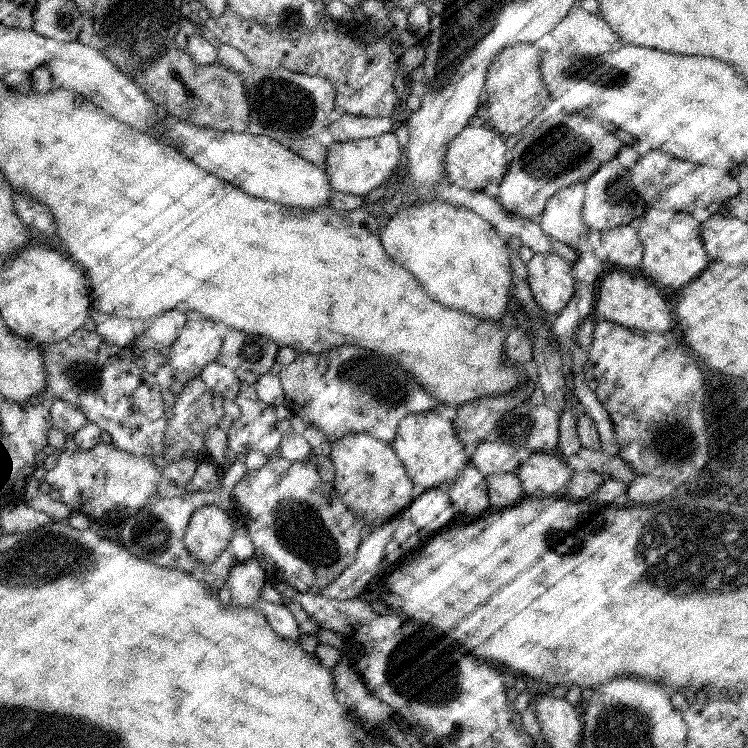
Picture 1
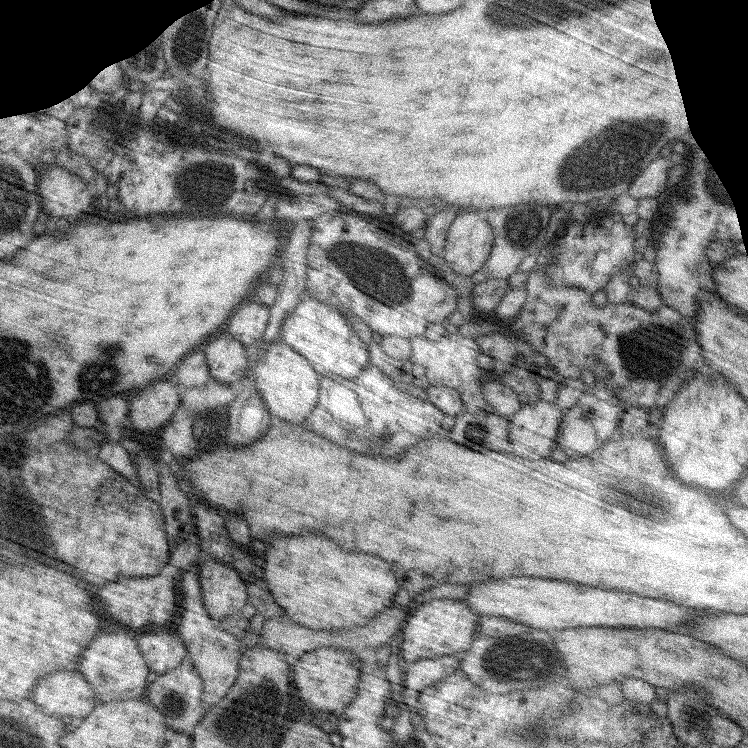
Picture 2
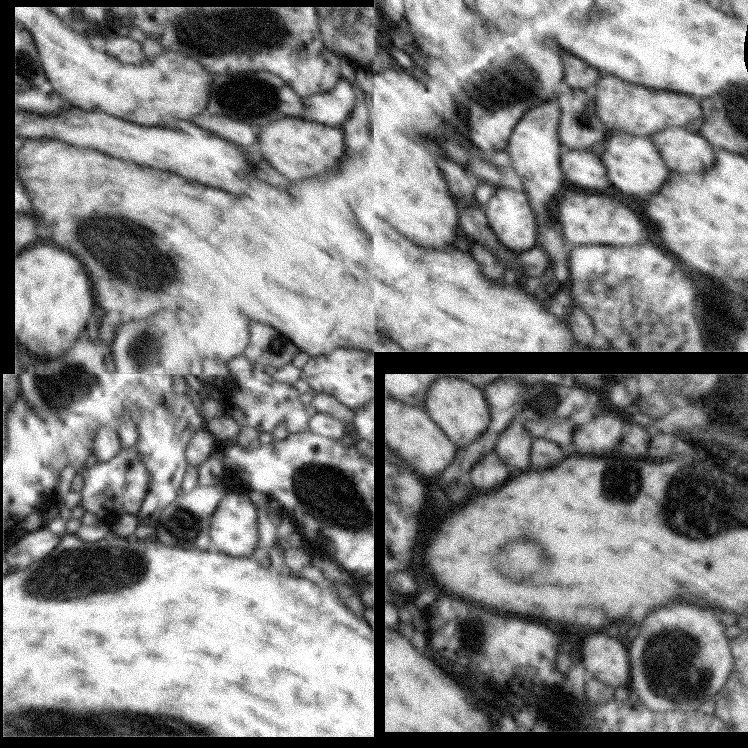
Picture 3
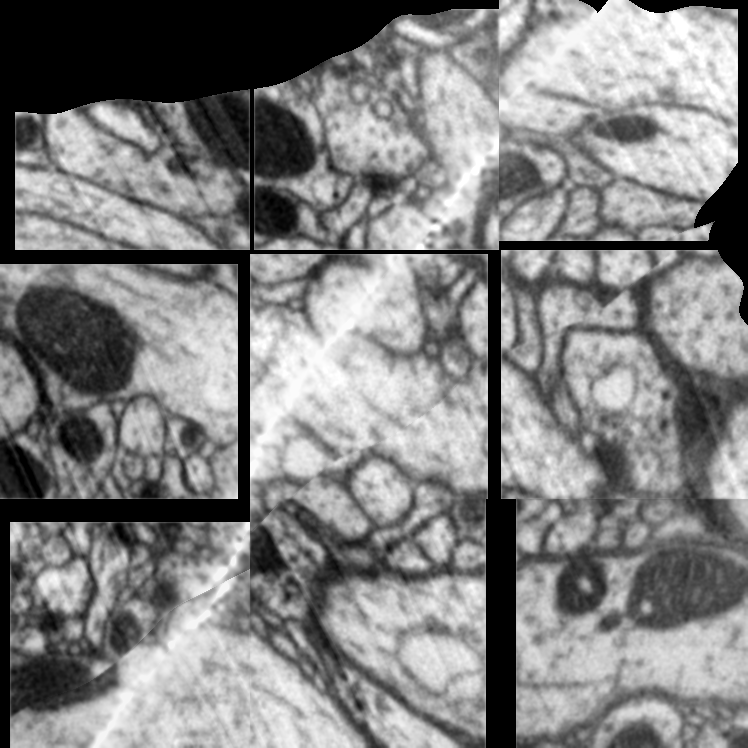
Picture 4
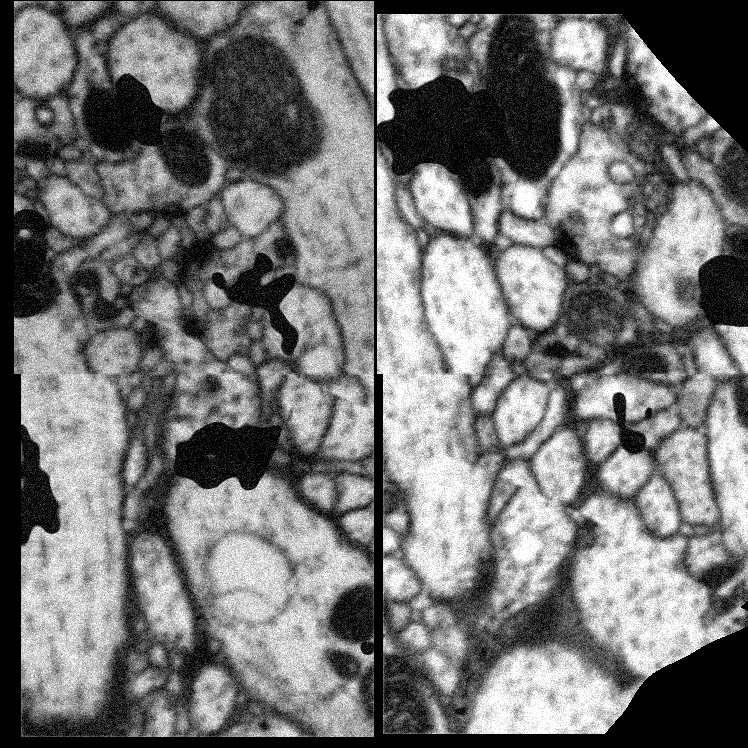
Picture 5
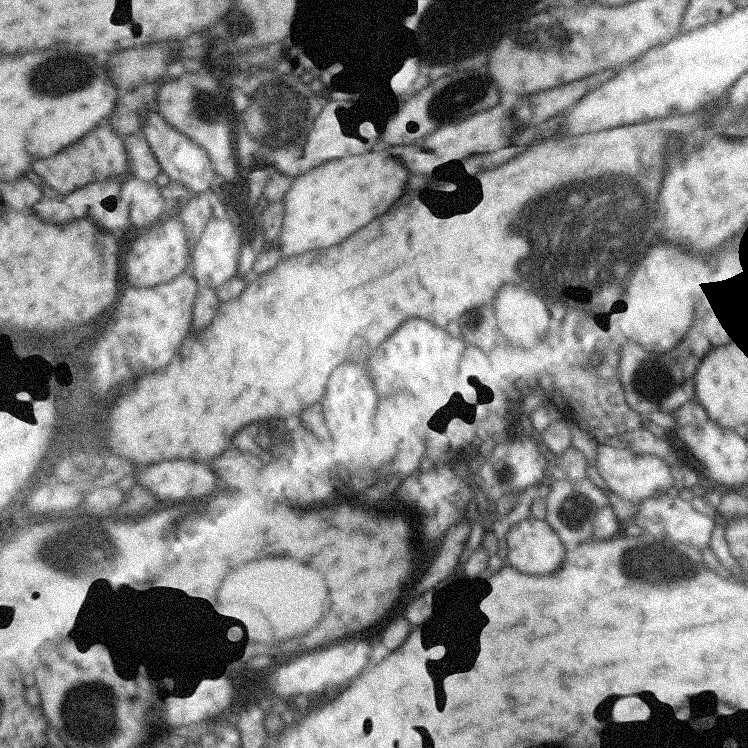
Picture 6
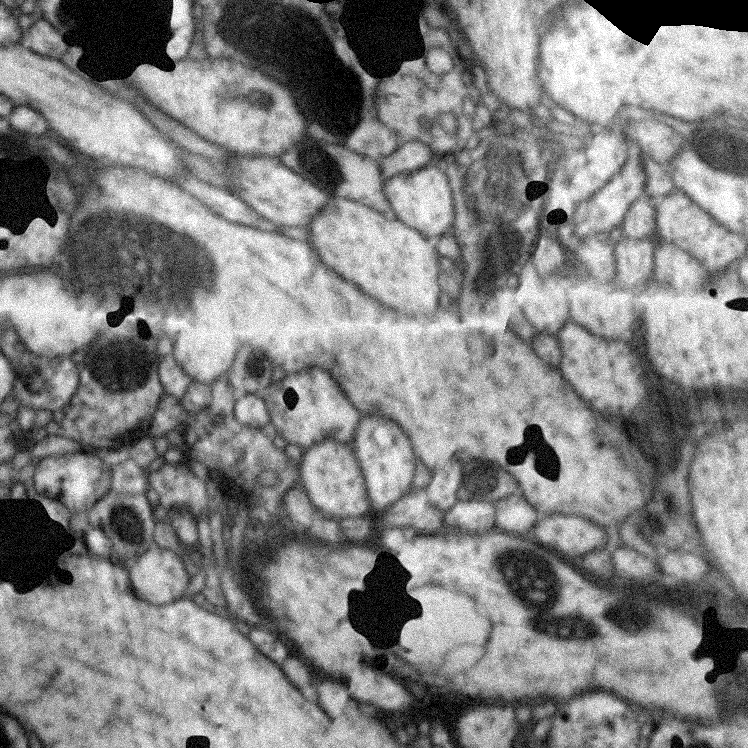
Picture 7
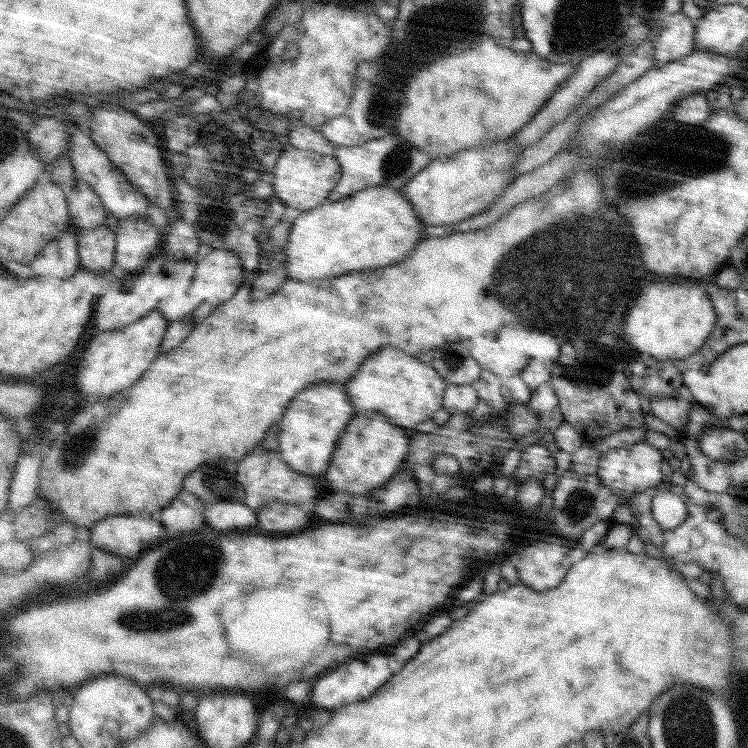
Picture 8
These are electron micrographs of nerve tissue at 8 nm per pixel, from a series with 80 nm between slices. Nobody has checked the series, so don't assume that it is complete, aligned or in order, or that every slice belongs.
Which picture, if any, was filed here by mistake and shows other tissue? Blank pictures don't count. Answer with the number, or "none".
none

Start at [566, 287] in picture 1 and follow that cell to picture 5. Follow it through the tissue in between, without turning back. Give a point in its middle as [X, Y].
[520, 408]

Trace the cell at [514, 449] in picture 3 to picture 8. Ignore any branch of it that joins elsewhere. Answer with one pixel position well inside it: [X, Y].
[265, 479]

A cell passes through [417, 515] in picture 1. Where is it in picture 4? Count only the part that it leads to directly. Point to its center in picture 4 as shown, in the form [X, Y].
[407, 559]

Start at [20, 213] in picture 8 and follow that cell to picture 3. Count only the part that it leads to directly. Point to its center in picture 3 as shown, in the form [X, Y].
[624, 107]

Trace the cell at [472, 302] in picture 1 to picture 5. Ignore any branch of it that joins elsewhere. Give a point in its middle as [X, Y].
[465, 312]

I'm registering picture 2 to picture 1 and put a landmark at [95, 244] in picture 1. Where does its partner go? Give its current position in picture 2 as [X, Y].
[678, 503]

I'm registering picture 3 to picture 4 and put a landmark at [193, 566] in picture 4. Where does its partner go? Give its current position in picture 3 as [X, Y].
[255, 450]

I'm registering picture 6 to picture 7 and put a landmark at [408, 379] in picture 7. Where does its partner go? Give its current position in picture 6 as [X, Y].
[329, 316]

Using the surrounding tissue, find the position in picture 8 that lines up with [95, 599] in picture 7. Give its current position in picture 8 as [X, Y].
[596, 585]

